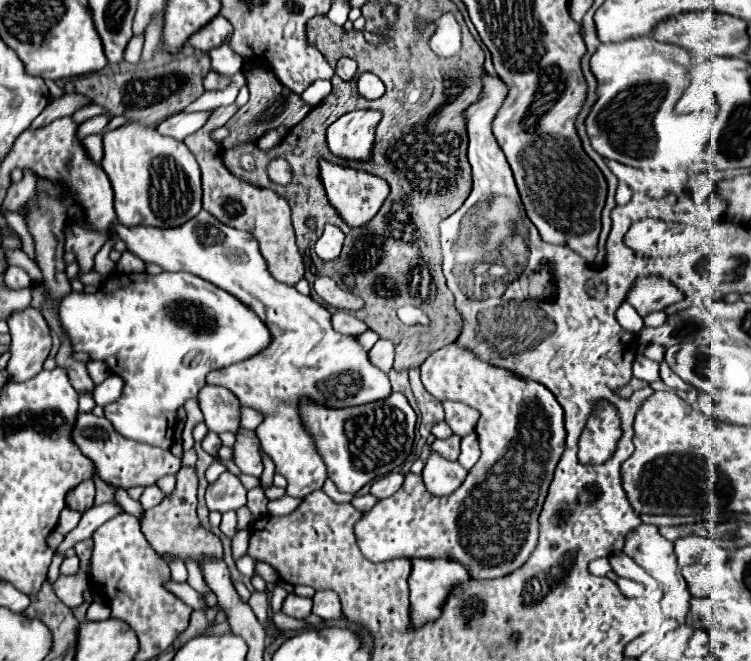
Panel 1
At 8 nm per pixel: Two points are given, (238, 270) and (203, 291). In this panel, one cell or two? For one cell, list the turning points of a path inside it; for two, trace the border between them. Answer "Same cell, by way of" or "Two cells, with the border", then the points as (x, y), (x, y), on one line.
Two cells, with the border (169, 272), (187, 272), (203, 281), (208, 281), (210, 284), (214, 284), (214, 286), (234, 295), (236, 300), (245, 304), (250, 310)

